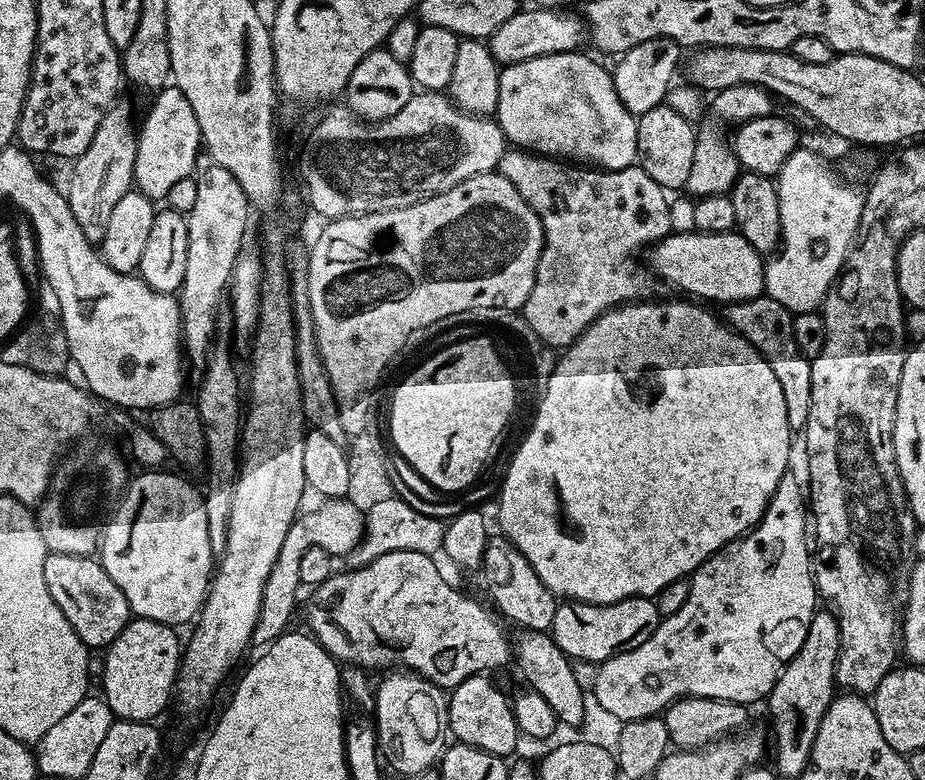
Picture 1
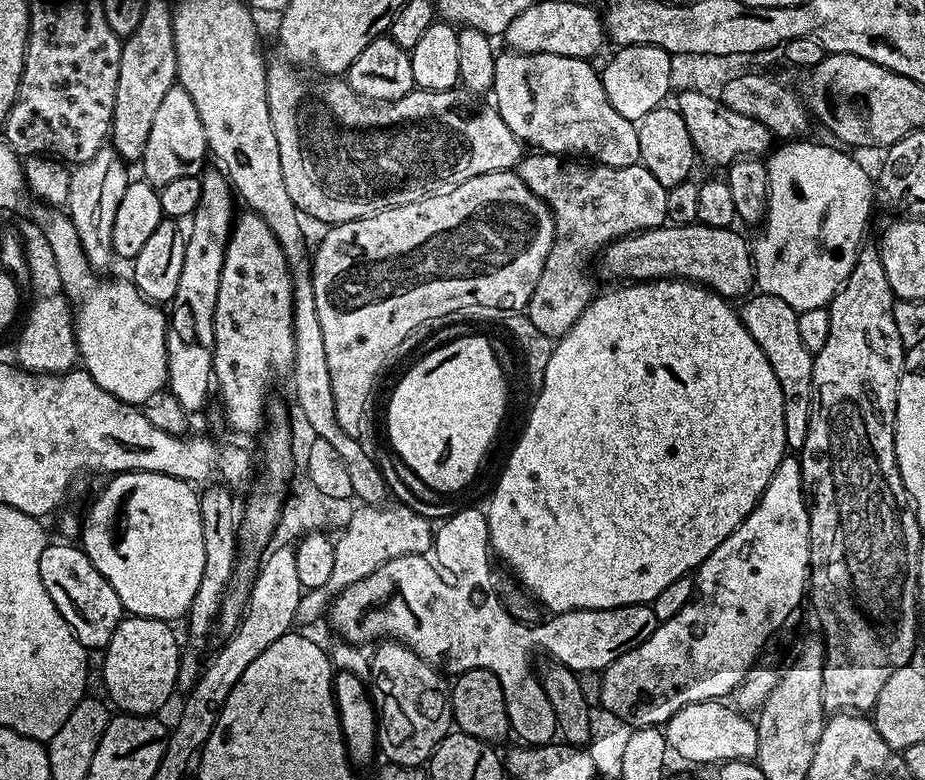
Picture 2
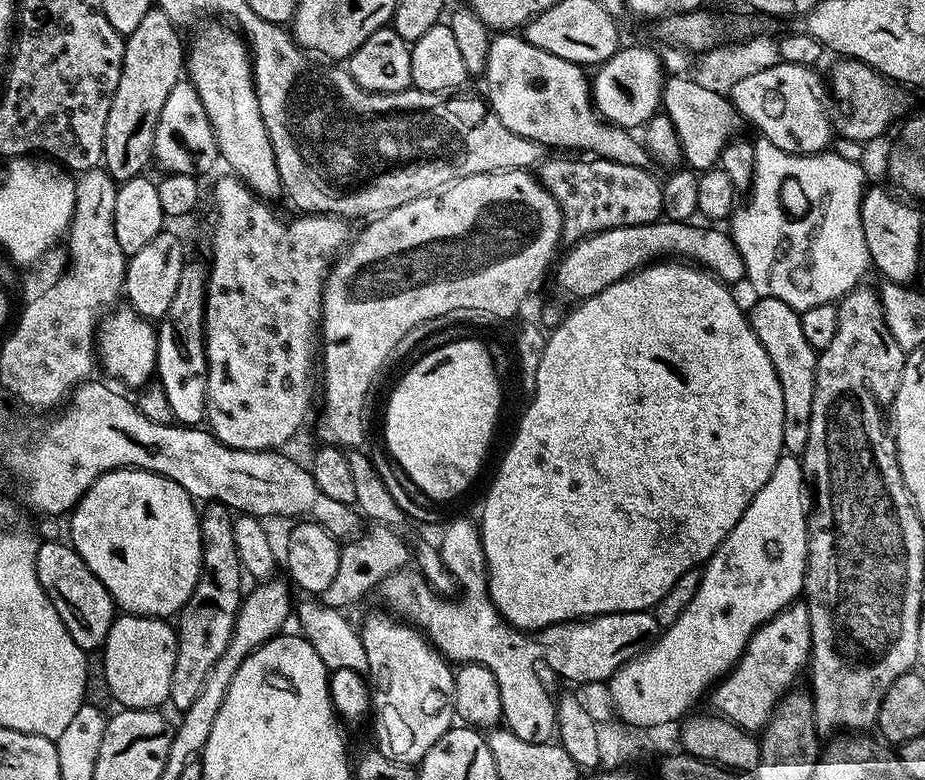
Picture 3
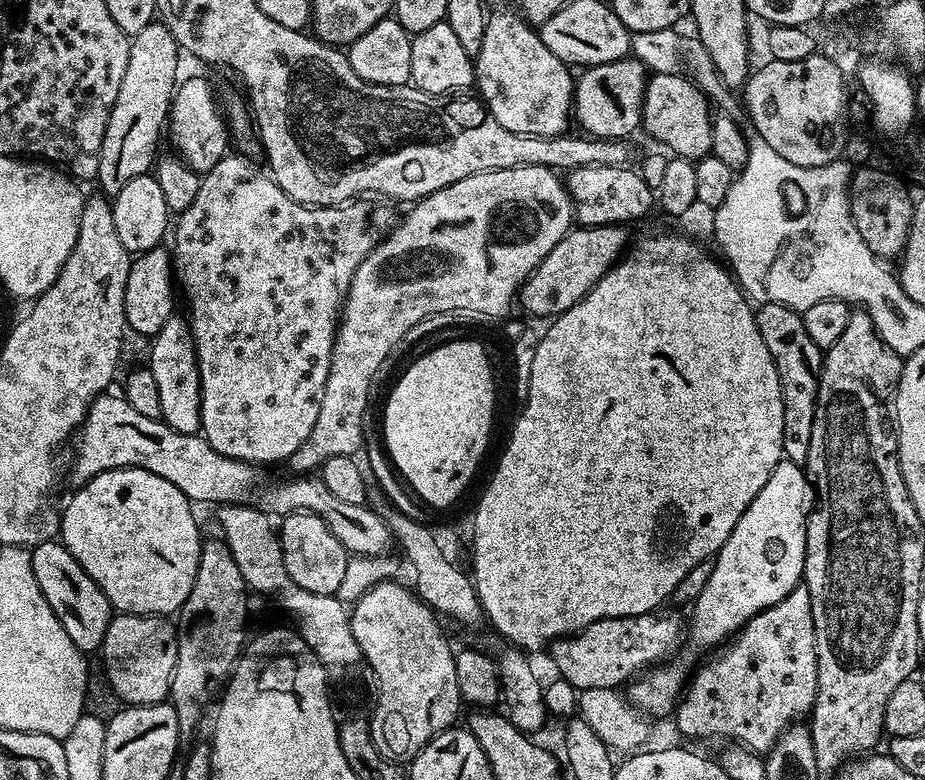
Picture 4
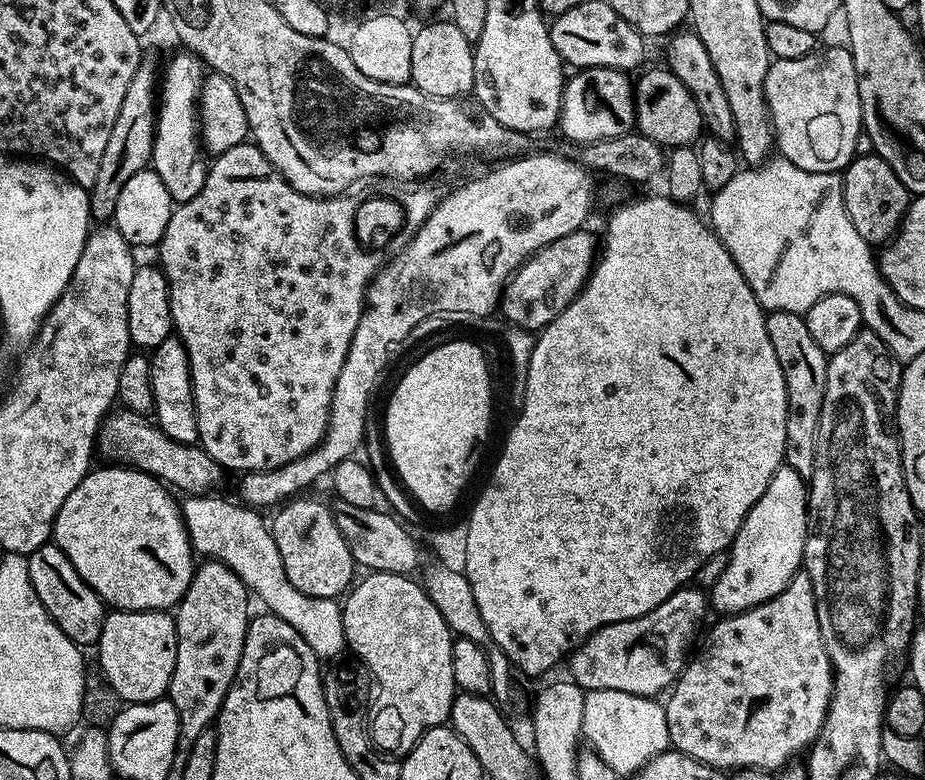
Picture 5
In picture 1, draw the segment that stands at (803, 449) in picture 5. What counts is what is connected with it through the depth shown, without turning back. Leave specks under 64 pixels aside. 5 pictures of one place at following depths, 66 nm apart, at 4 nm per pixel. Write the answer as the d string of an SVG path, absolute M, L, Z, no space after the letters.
M767 295L755 296L752 300L739 300L737 304L727 305L723 311L722 316L728 327L750 341L768 363L770 370L774 370L774 378L778 378L778 386L782 386L782 399L786 401L788 425L793 430L803 430L810 418L812 360L803 356L798 350L798 342L794 342L793 313Z

